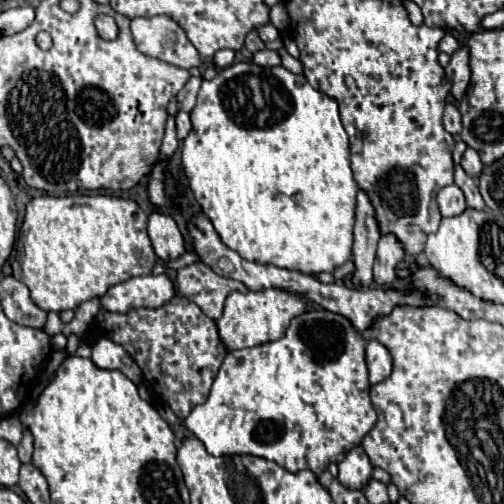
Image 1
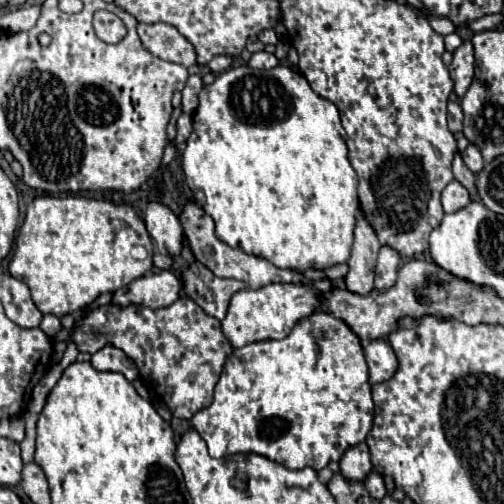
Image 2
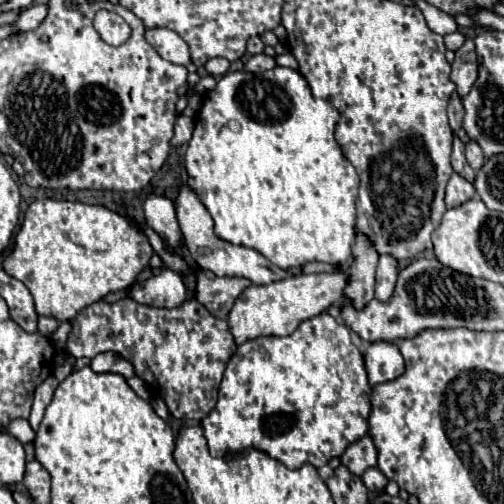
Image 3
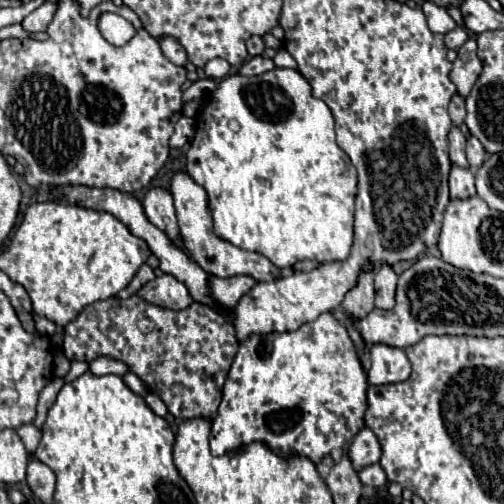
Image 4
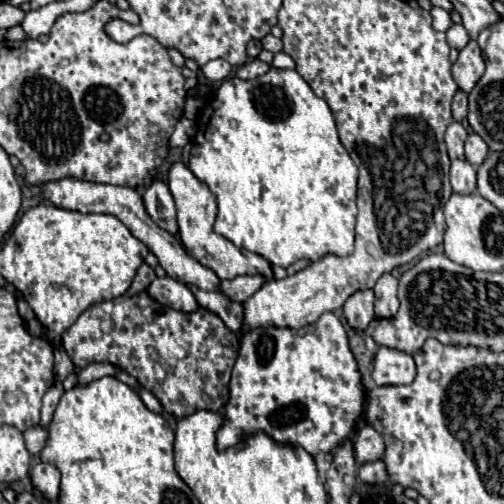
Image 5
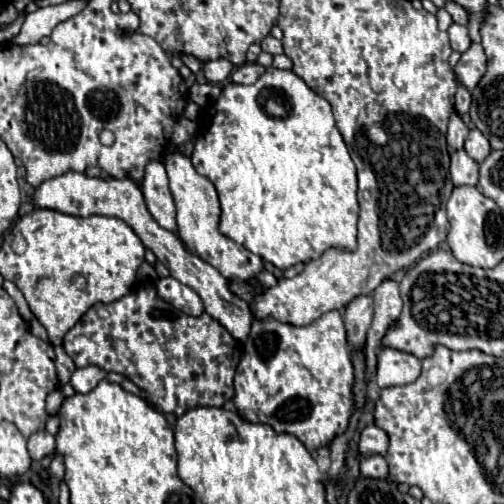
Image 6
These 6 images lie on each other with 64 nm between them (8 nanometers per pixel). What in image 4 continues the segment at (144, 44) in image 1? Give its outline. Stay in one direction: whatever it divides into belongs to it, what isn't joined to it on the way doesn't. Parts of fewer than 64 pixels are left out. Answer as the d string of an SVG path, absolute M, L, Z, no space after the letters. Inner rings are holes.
M160 36L160 38L158 38L158 44L160 44L164 56L166 56L170 62L174 62L174 64L178 64L178 66L184 66L184 64L188 62L188 56L186 56L186 52L184 52L184 46L182 46L176 38L172 38L172 36Z

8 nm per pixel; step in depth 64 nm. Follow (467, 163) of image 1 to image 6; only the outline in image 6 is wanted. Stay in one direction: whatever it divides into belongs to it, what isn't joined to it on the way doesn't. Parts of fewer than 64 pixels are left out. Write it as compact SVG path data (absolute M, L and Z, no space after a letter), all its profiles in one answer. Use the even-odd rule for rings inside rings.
M470 130L468 138L466 138L466 144L464 144L464 150L468 152L468 156L472 156L472 160L476 162L482 162L488 154L490 154L490 144L486 140L486 136L480 132L480 130Z

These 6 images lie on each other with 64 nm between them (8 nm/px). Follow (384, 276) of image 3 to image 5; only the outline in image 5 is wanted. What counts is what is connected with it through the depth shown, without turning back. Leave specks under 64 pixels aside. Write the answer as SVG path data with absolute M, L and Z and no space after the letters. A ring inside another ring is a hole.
M392 274L380 276L380 280L374 284L374 294L376 294L376 316L378 318L390 318L396 314L400 302L398 302L398 280Z

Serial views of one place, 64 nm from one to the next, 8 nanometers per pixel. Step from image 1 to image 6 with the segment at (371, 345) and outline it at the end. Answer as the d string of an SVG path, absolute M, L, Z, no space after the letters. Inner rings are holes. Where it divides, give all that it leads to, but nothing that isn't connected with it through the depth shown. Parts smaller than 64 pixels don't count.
M384 348L376 364L376 382L380 388L412 384L420 376L420 360L396 348Z

